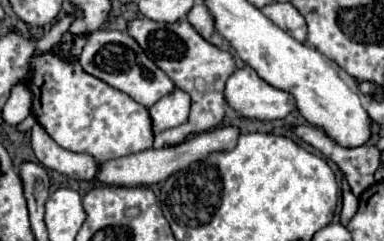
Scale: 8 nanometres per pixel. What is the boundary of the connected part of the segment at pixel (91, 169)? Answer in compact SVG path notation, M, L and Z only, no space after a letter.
M35 124L31 130L31 148L45 168L51 168L77 182L93 180L99 170L99 162L93 156L61 148L41 124Z

